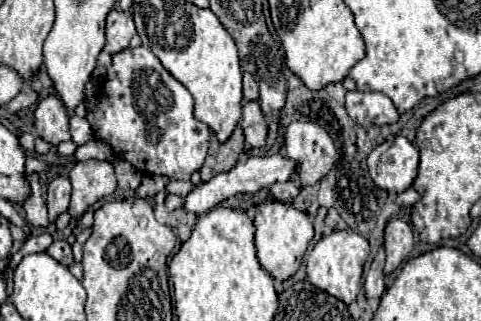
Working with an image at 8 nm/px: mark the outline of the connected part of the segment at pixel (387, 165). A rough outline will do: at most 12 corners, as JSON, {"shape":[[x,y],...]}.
{"shape":[[403,136],[367,156],[371,180],[393,194],[407,190],[419,150]]}

